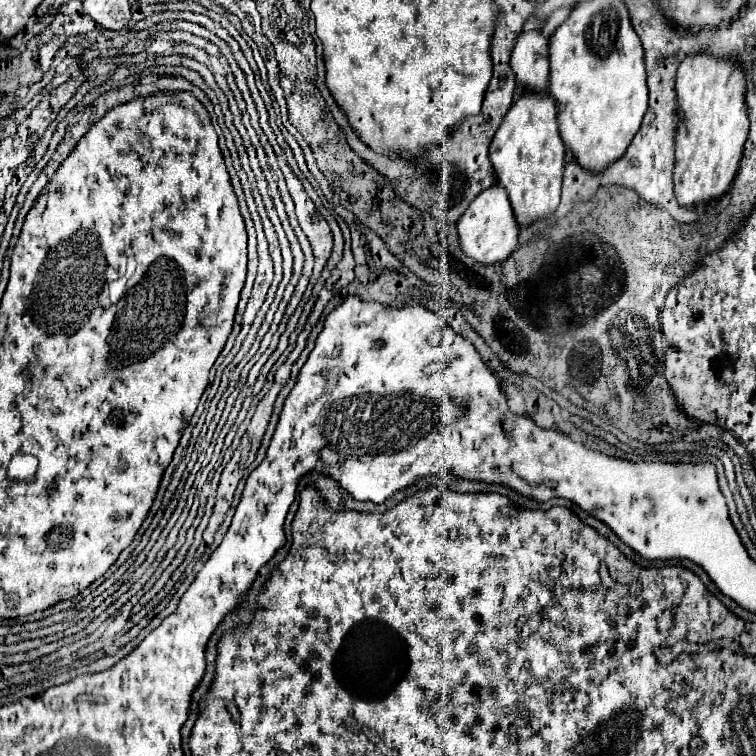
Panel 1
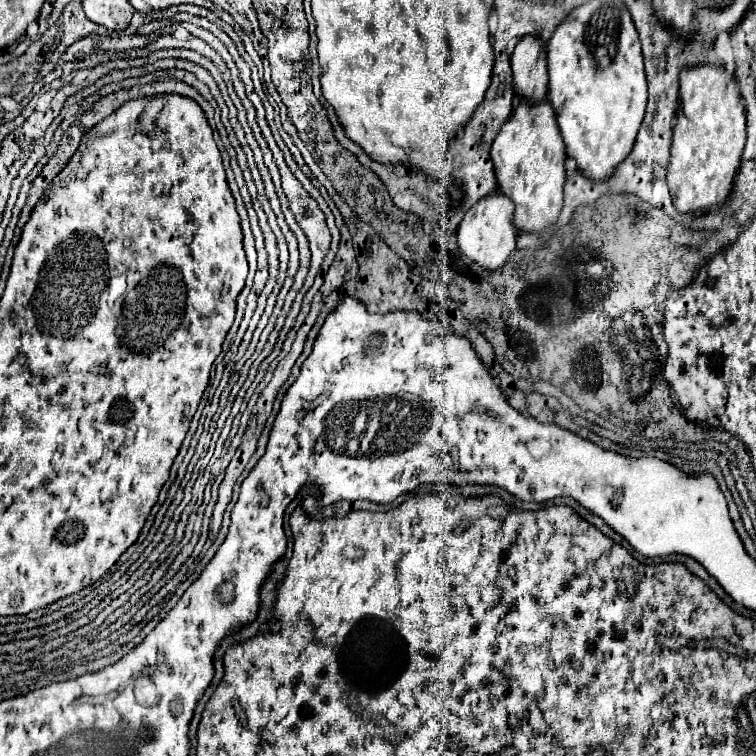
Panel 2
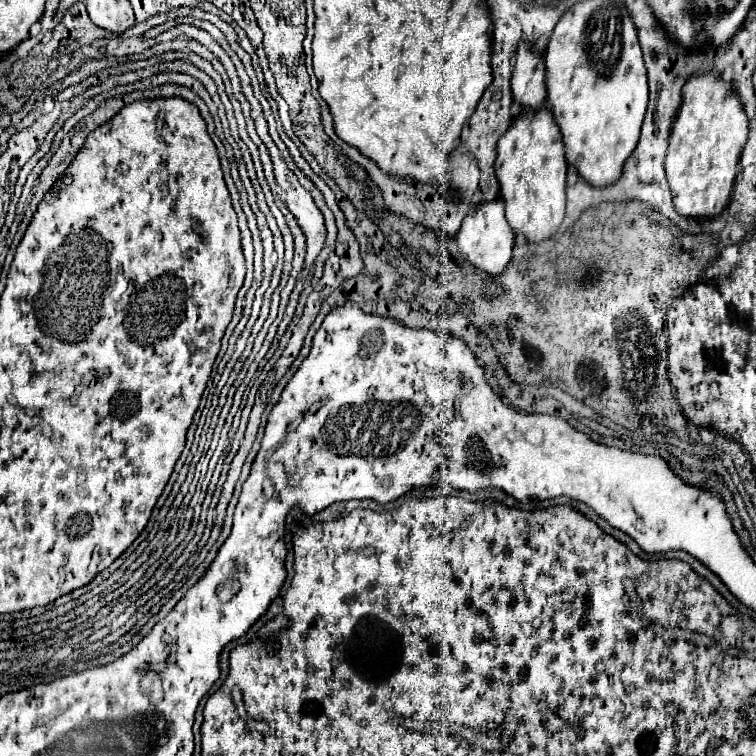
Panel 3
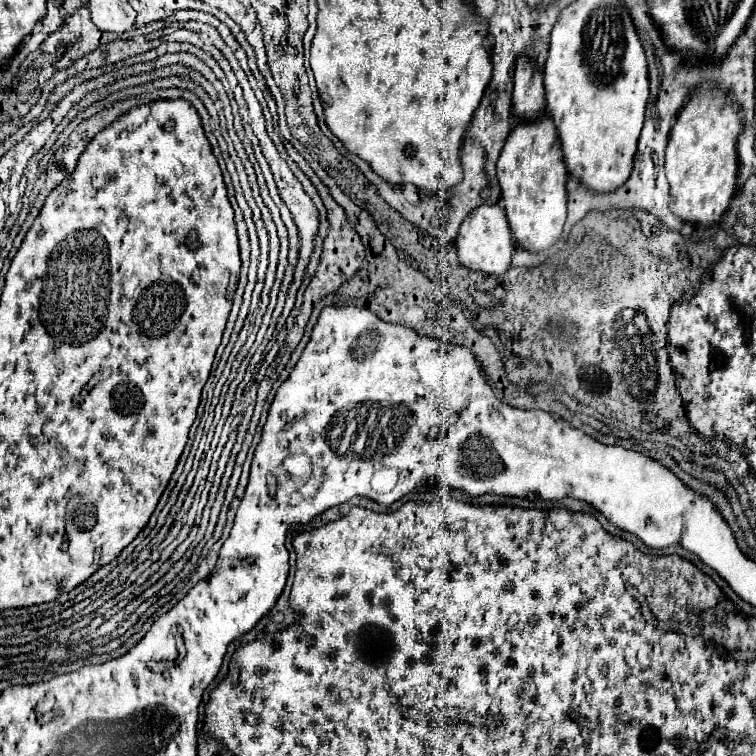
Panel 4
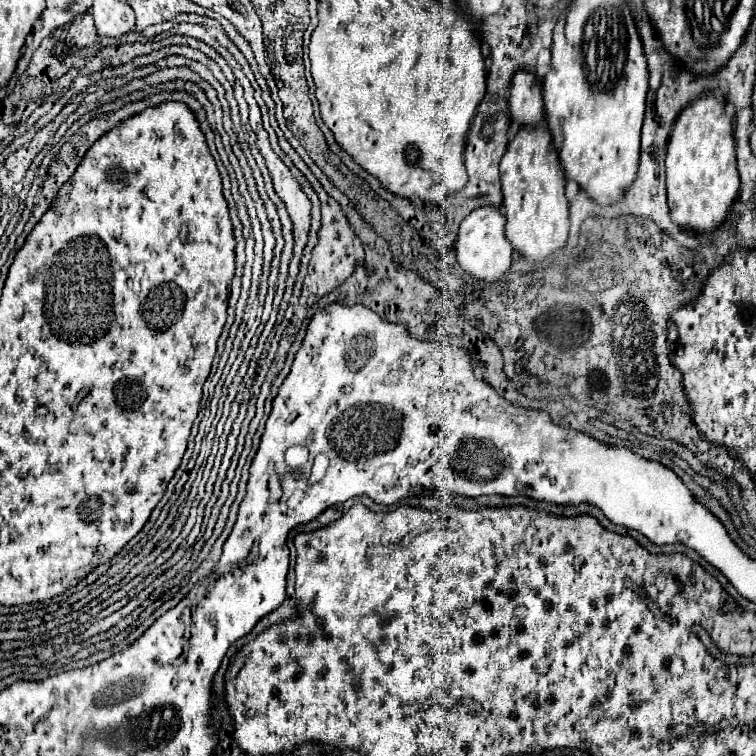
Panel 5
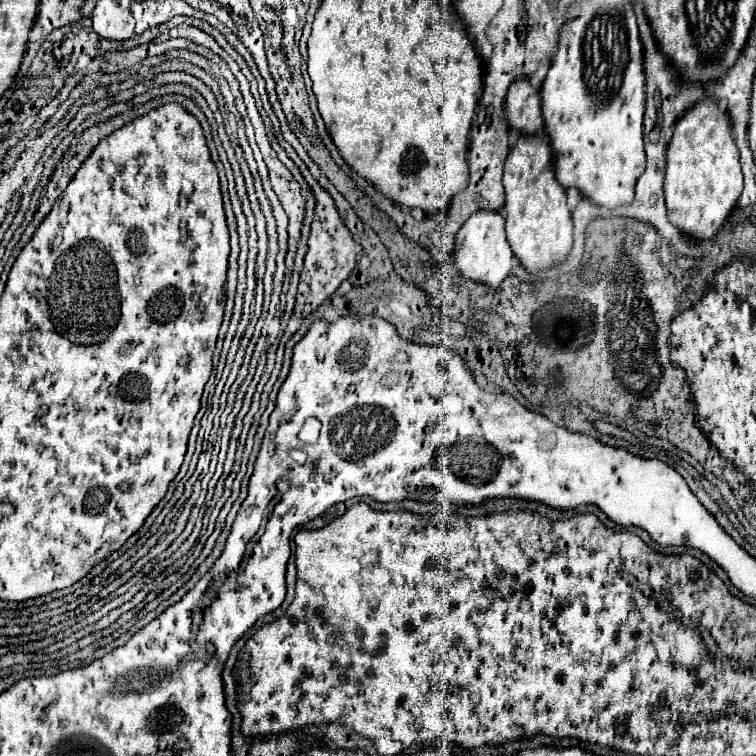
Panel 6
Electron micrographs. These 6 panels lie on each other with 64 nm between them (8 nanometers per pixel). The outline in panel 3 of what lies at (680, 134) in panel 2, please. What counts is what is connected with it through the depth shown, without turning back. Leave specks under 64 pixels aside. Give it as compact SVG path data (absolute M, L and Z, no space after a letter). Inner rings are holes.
M706 72L692 76L684 86L682 106L672 126L666 152L666 178L672 190L674 210L686 218L716 218L730 200L736 180L738 158L748 138L748 120L732 86L720 76Z

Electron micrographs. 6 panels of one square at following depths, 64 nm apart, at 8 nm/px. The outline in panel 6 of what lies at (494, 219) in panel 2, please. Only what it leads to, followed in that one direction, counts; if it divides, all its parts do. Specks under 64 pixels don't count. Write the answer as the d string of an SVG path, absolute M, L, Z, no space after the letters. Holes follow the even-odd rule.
M488 210L474 212L472 218L468 218L456 234L454 258L456 258L456 268L464 278L498 288L502 280L508 276L512 268L512 260L514 260L512 248L504 232L504 216L500 212L488 212Z

